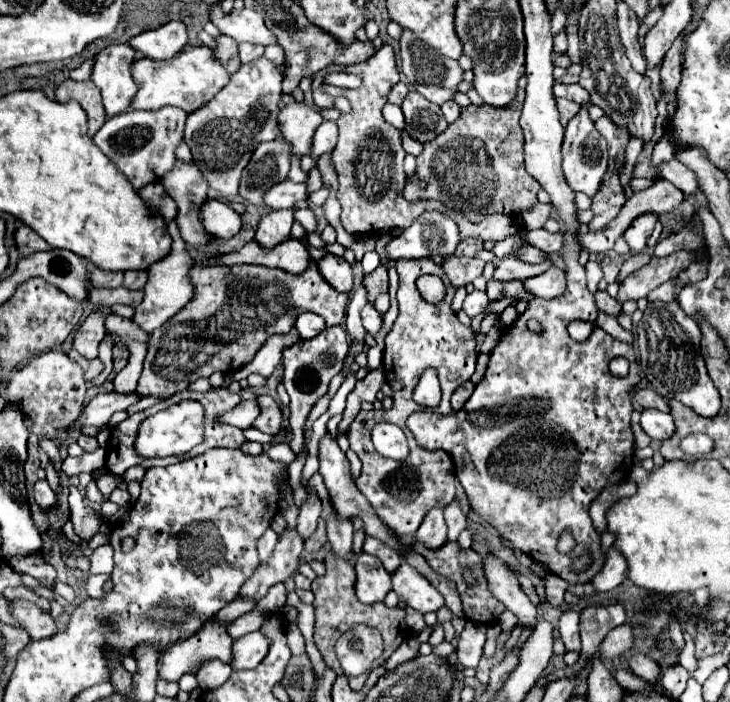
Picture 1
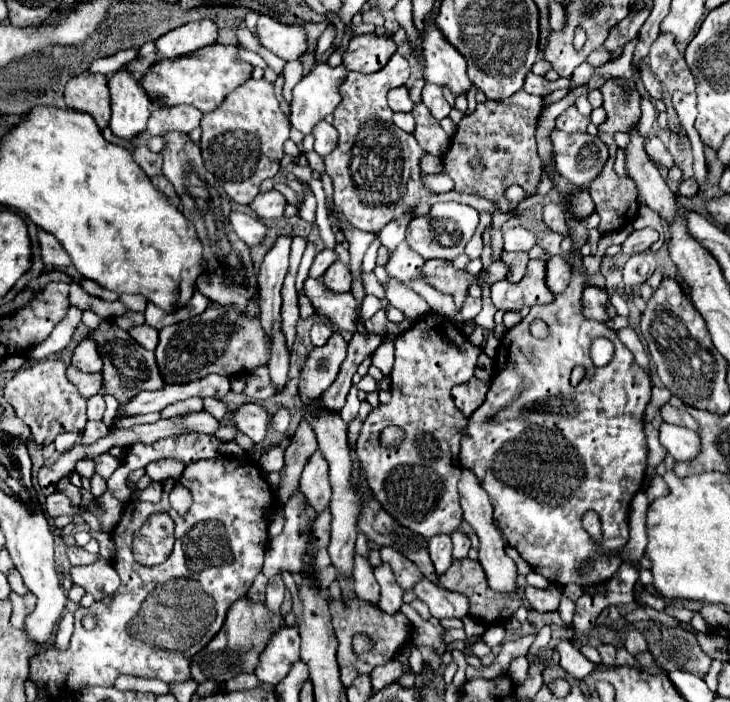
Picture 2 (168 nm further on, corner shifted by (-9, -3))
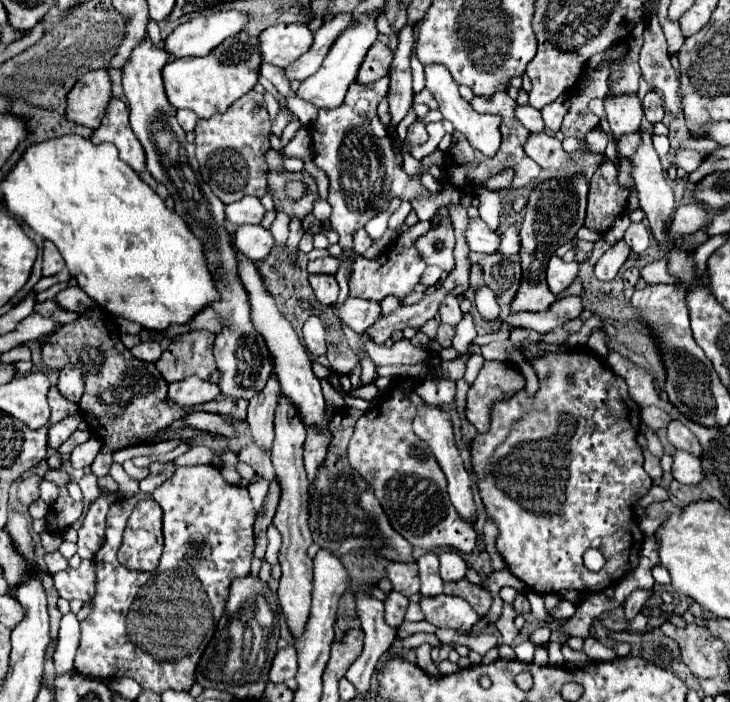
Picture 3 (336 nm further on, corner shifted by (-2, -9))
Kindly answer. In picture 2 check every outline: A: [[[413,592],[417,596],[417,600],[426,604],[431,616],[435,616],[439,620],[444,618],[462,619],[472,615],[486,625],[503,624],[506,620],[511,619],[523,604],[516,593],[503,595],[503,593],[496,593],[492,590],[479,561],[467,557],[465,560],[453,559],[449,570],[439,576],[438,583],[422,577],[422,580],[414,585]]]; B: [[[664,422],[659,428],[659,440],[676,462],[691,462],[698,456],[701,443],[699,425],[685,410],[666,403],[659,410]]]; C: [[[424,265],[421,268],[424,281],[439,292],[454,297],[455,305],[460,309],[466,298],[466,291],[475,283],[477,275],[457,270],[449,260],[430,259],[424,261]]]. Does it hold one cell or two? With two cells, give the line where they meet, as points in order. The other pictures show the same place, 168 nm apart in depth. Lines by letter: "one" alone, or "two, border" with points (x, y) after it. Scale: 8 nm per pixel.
A: two, border (438, 583), (452, 591), (461, 592), (468, 601), (470, 614)
B: two, border (664, 422), (682, 425), (697, 432)
C: one

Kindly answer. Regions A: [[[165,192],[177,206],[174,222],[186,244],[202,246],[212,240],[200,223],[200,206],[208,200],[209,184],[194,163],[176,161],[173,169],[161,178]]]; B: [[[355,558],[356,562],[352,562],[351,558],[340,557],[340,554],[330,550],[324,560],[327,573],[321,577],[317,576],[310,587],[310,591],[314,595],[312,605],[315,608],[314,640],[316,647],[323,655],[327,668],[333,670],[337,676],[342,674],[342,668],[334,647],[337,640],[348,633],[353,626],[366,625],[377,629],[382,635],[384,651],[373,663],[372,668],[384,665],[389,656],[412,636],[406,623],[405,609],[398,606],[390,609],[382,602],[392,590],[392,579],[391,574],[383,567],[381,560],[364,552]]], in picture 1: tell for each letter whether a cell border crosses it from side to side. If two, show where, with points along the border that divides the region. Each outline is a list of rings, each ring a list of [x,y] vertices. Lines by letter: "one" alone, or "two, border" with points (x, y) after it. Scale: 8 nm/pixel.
A: one
B: two, border (354, 562), (355, 580), (353, 588), (356, 596), (365, 603), (381, 602)

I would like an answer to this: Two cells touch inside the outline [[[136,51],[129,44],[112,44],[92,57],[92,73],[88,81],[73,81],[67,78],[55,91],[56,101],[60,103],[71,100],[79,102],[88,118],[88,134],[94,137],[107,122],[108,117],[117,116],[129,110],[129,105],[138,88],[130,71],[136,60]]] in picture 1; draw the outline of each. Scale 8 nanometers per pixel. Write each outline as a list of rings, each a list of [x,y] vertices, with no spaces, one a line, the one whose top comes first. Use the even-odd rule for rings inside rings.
[[[129,44],[109,45],[92,57],[90,81],[100,89],[108,117],[129,110],[129,105],[138,91],[130,71],[136,58],[136,51]]]
[[[67,78],[60,83],[55,91],[56,101],[60,103],[71,100],[79,102],[88,118],[88,134],[94,137],[107,122],[108,116],[102,102],[100,89],[93,84],[93,81],[73,81]]]

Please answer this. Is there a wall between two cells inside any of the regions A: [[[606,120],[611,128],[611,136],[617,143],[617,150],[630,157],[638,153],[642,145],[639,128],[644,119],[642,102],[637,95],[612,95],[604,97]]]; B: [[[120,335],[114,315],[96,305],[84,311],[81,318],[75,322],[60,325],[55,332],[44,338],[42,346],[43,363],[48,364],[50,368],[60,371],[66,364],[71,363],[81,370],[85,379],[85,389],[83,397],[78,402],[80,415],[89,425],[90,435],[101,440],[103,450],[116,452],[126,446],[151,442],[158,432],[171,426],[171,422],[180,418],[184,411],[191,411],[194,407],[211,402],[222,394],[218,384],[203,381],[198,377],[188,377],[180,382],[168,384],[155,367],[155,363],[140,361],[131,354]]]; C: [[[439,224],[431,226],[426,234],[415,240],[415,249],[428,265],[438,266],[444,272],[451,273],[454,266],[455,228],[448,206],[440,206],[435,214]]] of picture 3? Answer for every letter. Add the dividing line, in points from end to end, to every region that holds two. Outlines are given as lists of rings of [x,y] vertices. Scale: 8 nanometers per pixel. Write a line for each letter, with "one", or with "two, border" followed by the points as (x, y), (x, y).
A: two, border (640, 132), (627, 133), (617, 143)
B: two, border (168, 384), (165, 400), (169, 404), (177, 405), (183, 411)
C: one

